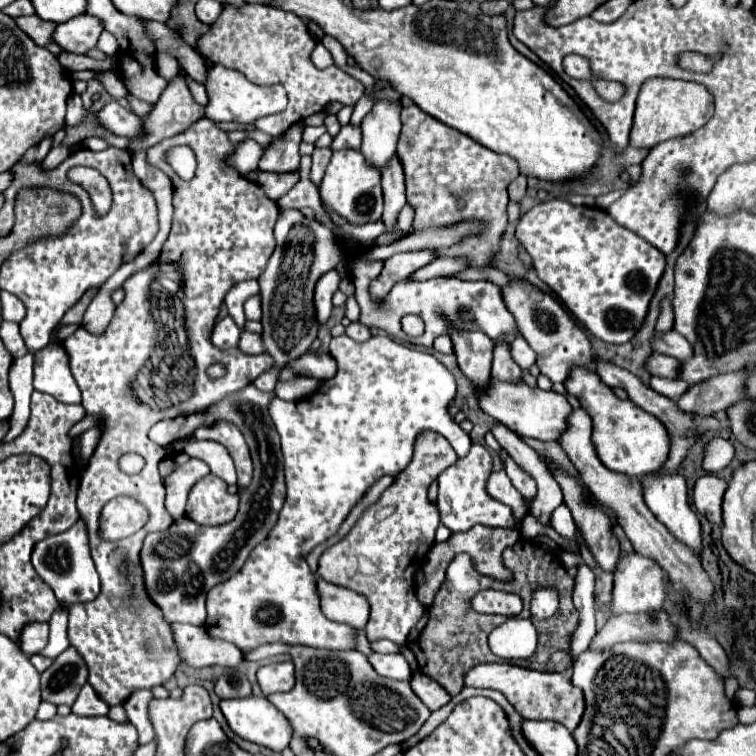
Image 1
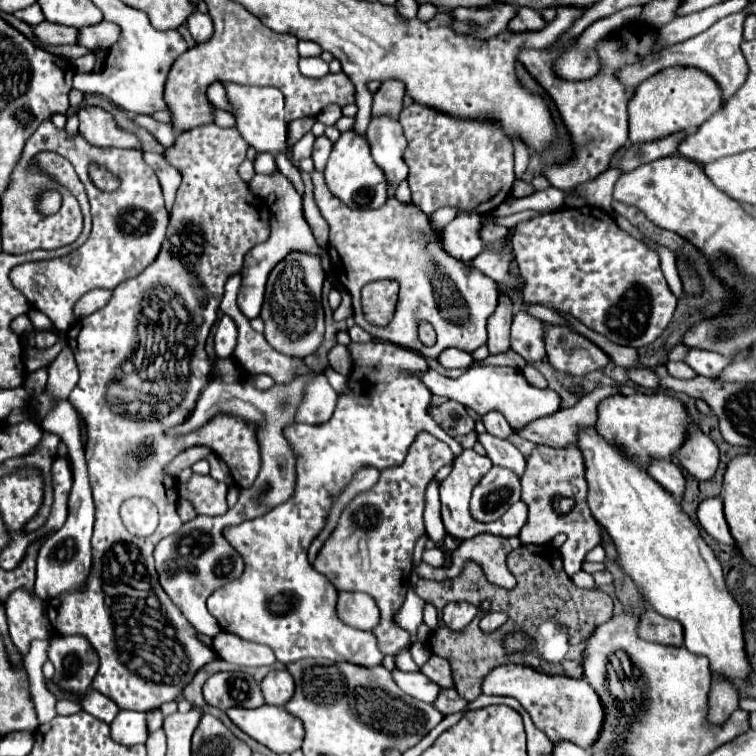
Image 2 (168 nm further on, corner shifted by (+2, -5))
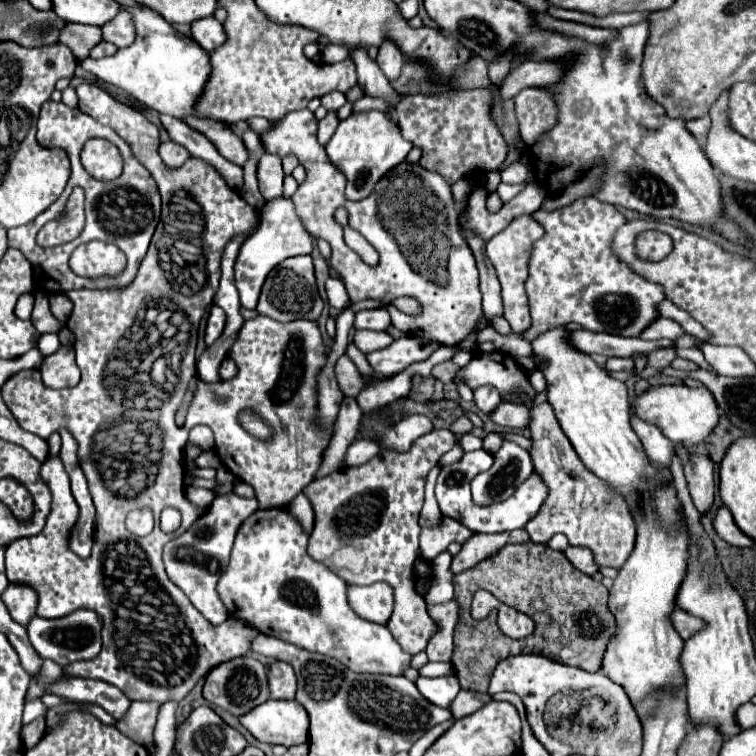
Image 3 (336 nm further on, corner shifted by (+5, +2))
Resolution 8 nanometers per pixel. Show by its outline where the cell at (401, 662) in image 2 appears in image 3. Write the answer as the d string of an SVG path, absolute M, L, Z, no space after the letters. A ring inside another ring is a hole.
M428 662L422 670L420 676L428 676L428 678L436 678L436 676L448 676L454 674L454 668L450 662Z

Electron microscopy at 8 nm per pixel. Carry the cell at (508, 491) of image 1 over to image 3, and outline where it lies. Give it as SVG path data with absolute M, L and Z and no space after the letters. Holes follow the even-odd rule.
M506 440L494 454L494 466L474 478L472 496L476 504L494 504L512 496L514 488L534 470L528 450Z

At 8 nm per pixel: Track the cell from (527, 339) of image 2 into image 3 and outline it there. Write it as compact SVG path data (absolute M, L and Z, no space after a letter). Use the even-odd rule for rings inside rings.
M586 196L552 212L540 208L532 216L544 226L546 234L534 244L530 258L526 294L534 324L530 332L522 334L526 340L534 340L534 336L542 334L548 326L556 328L568 322L576 322L594 332L638 336L658 316L656 304L664 300L662 286L634 276L634 272L610 252L614 228L626 222L614 206Z

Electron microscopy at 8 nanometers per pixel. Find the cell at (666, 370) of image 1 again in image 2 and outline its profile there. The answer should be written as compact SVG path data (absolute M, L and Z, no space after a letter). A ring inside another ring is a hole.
M667 361L667 373L677 379L693 379L697 373L683 361Z

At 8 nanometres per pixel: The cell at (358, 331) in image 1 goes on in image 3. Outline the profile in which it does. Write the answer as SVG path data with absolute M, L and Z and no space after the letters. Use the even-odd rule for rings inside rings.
M380 308L380 310L362 310L356 314L356 322L354 322L354 328L356 330L362 330L362 328L368 328L368 330L386 330L390 326L390 314Z

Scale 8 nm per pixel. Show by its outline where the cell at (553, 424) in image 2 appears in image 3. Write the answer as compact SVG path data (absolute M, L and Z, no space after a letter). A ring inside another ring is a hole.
M500 402L498 408L488 414L488 418L502 428L526 428L528 416L530 416L530 408L522 408L520 404L512 404L512 402Z

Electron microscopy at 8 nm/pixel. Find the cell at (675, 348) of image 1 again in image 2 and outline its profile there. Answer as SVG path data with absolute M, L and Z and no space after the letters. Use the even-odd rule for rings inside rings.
M689 349L685 355L685 363L703 377L717 377L733 359L717 353L709 353L703 349Z

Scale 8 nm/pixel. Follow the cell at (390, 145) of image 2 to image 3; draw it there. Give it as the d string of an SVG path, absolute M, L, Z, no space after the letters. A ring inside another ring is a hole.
M356 48L350 54L352 62L356 64L358 70L358 84L362 86L362 90L370 96L382 96L386 102L396 102L398 100L398 92L394 88L390 88L388 78L384 76L384 72L378 68L376 60L372 60L366 52L366 48Z

